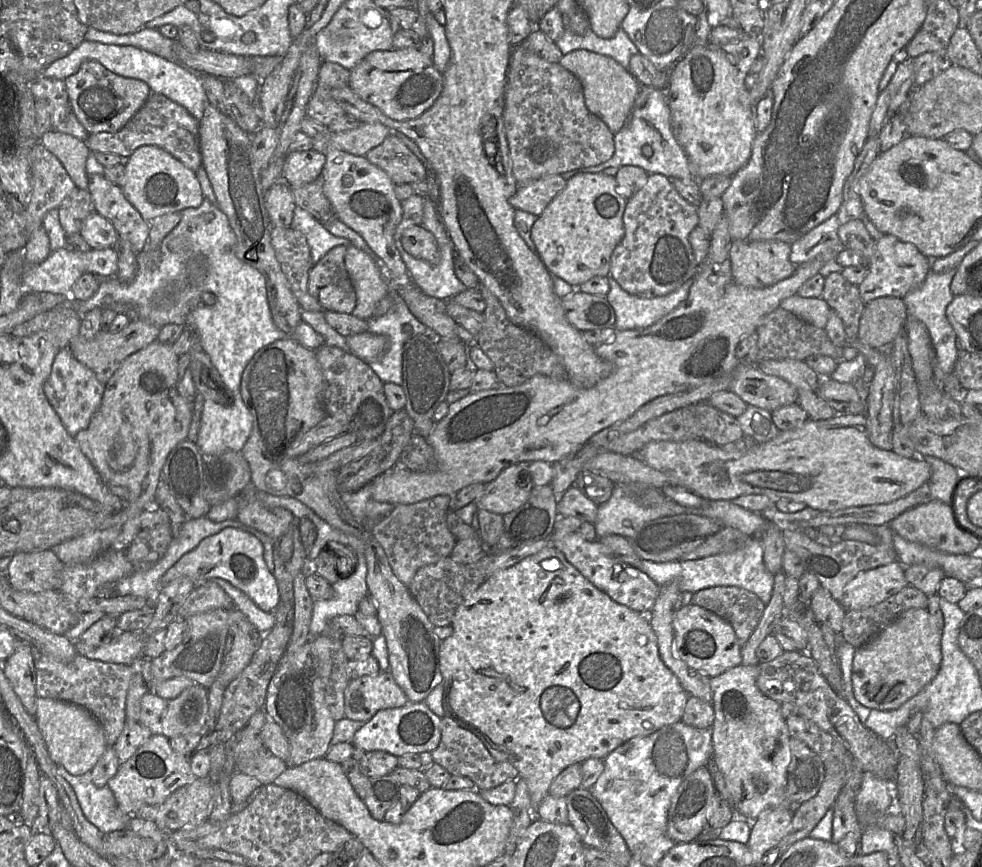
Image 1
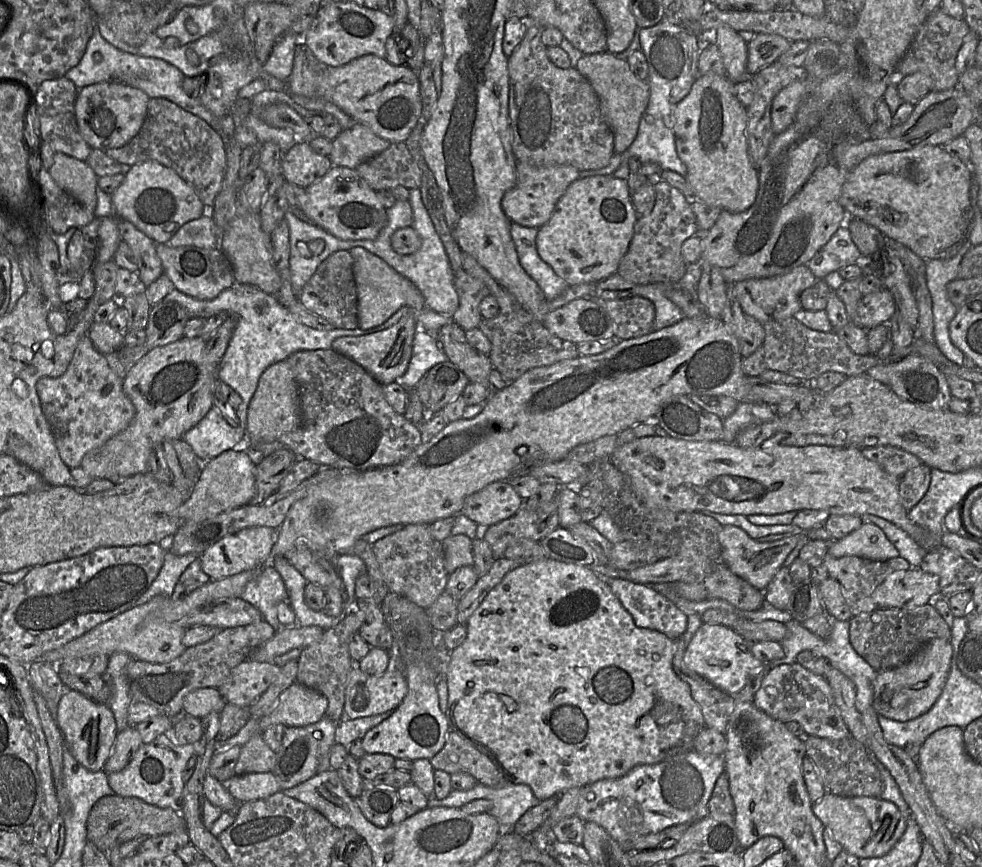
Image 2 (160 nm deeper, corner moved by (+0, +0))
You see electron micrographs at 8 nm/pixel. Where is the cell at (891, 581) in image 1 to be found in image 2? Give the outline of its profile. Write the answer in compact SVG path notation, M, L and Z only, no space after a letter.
M914 567L888 575L872 595L879 608L913 608L937 596L941 596L939 577Z

